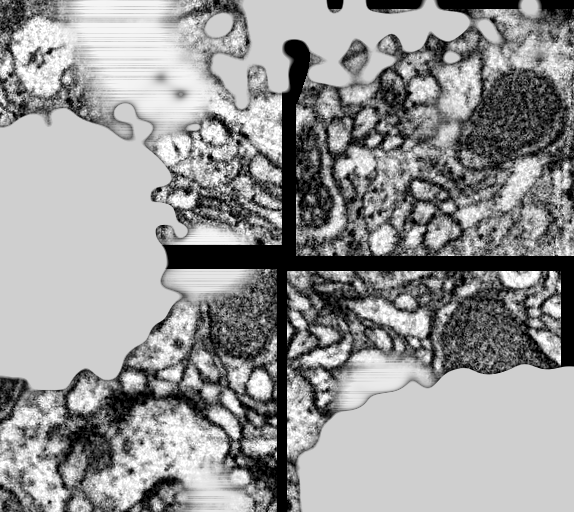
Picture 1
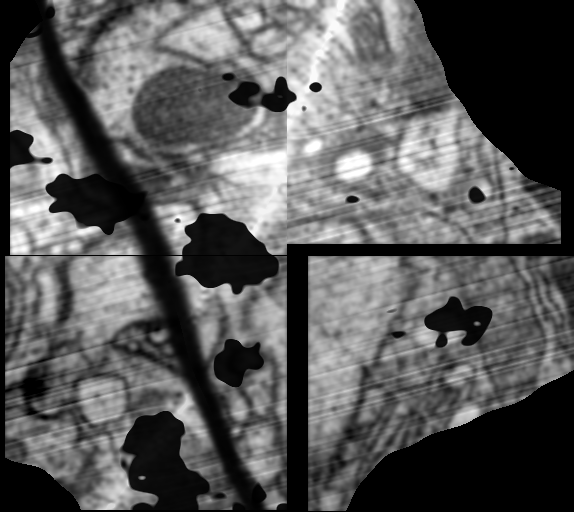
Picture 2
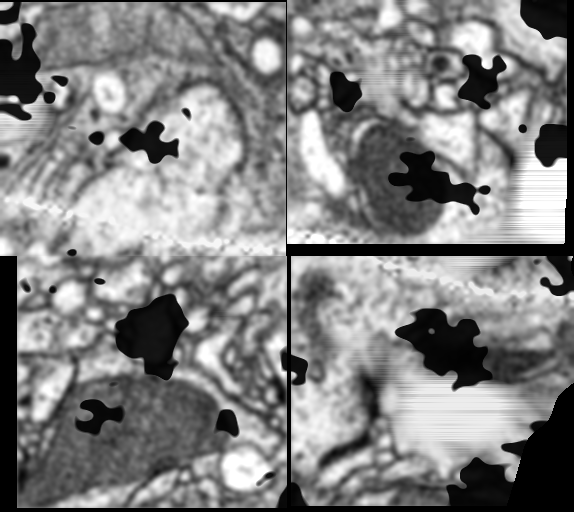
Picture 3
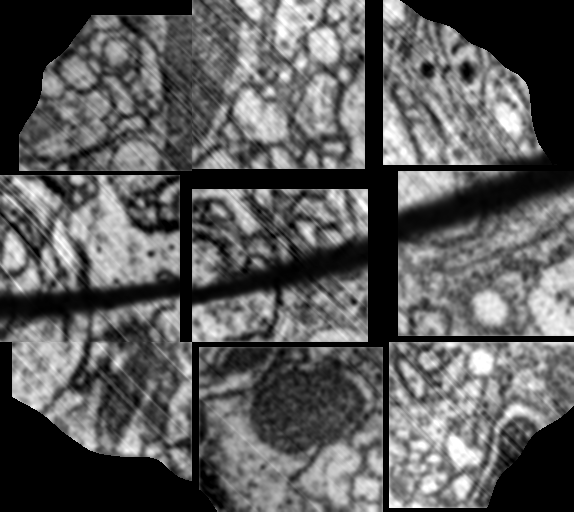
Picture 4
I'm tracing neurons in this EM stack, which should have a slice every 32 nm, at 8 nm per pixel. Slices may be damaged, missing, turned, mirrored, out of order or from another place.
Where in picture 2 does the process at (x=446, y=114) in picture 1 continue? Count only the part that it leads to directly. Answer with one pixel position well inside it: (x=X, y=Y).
(x=207, y=35)

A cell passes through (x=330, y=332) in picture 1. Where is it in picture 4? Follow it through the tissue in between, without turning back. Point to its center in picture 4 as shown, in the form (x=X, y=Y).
(x=306, y=230)

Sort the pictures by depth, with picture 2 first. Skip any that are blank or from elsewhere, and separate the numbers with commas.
2, 3, 4, 1

